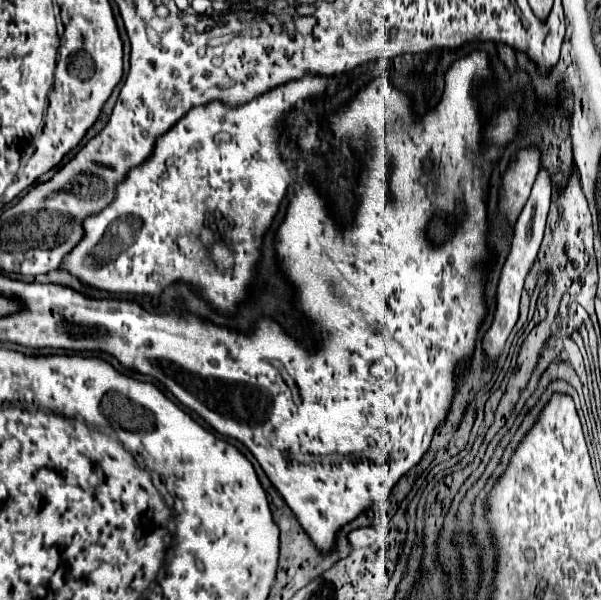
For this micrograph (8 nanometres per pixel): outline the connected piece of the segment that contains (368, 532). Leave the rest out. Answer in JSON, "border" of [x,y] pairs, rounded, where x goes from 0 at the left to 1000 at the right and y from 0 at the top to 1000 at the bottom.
{"border":[[[602,878],[602,882],[589,882],[579,888],[579,902],[586,912],[612,912],[626,902],[626,885],[616,878]]]}

